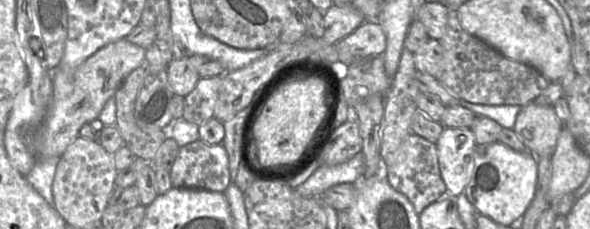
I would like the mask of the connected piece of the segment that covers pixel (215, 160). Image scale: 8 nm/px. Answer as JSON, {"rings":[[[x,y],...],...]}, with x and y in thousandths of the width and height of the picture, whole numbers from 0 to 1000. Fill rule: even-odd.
{"rings":[[[320,624],[303,642],[286,760],[297,821],[380,838],[390,803],[385,659],[376,629]]]}

